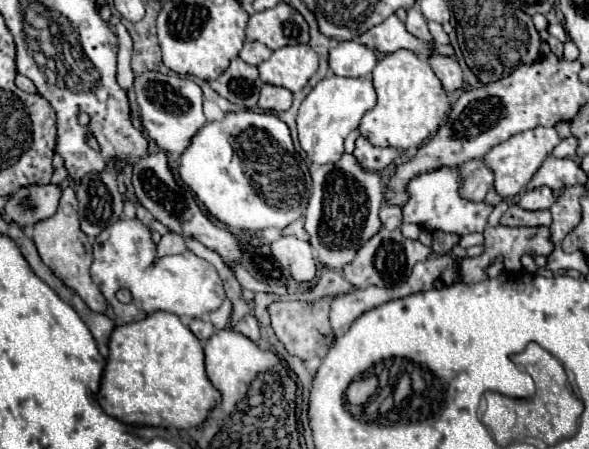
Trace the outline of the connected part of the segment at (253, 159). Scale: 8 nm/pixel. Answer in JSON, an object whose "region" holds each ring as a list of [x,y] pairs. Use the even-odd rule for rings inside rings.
{"region":[[[237,111],[227,113],[223,121],[207,123],[193,137],[189,149],[181,155],[179,173],[181,179],[195,191],[199,201],[207,207],[207,211],[231,229],[285,229],[303,215],[311,195],[311,173],[293,147],[289,127],[273,113]]]}

